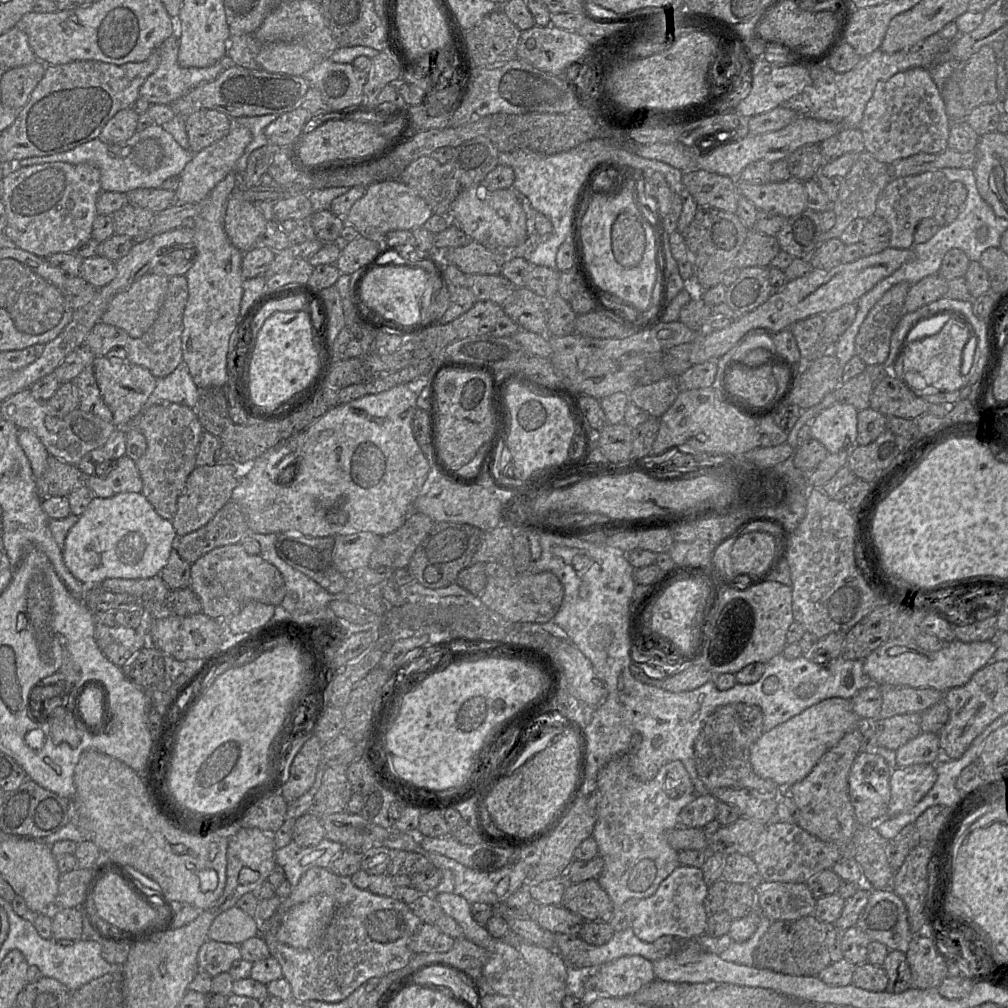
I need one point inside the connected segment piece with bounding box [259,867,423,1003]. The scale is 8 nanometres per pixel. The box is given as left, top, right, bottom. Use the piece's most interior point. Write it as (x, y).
(367, 936)

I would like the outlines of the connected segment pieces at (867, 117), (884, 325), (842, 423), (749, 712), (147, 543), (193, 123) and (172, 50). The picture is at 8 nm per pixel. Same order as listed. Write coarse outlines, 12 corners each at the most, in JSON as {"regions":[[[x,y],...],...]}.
{"regions":[[[930,70],[877,84],[859,128],[889,165],[945,151],[950,125]],[[912,285],[890,288],[855,340],[867,366],[884,364]],[[836,402],[813,419],[810,437],[829,454],[858,446],[858,412]],[[730,703],[696,740],[709,789],[779,791],[758,776],[751,746],[763,735],[758,705]],[[141,492],[95,497],[63,561],[84,585],[161,574],[178,538]],[[211,109],[185,117],[194,154],[225,137],[232,118]],[[179,38],[160,46],[158,68],[139,90],[151,105],[169,105],[216,79],[226,57],[205,68],[178,63]]]}

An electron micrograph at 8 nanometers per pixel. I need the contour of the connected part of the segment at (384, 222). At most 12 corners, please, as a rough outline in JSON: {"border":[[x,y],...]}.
{"border":[[399,179],[368,185],[344,220],[360,236],[422,227],[432,214]]}

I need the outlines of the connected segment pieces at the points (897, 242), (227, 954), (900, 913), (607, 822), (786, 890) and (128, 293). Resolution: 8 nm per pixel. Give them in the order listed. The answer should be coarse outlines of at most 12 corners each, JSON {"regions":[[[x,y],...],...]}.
{"regions":[[[942,170],[892,179],[876,213],[890,247],[910,249],[934,216],[948,180]],[[207,939],[198,965],[212,977],[242,959],[239,945]],[[871,890],[856,926],[906,953],[915,934],[904,901]],[[680,760],[597,774],[597,881],[615,909],[681,865],[668,832],[696,798]],[[763,881],[761,914],[772,921],[813,915],[806,882]],[[148,272],[116,294],[100,321],[141,337],[168,278]]]}

